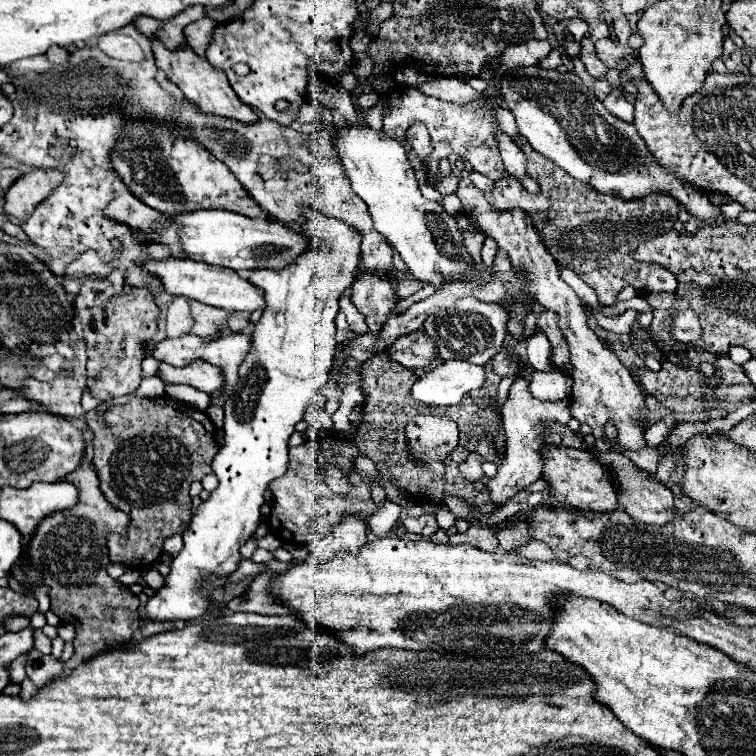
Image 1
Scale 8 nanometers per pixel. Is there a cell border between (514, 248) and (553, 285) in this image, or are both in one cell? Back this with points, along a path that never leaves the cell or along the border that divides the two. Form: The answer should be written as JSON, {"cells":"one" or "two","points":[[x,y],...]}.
{"cells":"one","points":[[526,258],[539,277]]}

